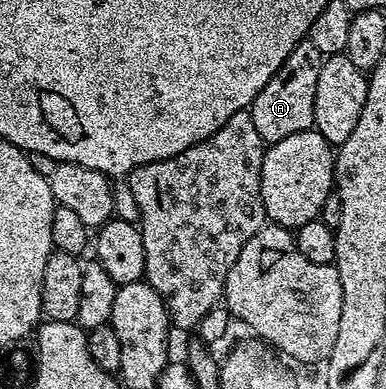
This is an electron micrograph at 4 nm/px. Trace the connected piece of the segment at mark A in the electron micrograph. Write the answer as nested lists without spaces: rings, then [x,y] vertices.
[[[302,40],[293,46],[293,54],[281,62],[281,70],[277,70],[277,74],[265,82],[261,94],[257,94],[249,109],[253,126],[257,126],[257,134],[261,134],[264,145],[281,142],[281,138],[289,138],[289,134],[314,129],[313,102],[317,98],[317,78],[321,74],[324,59],[321,50],[317,50],[311,40]]]

